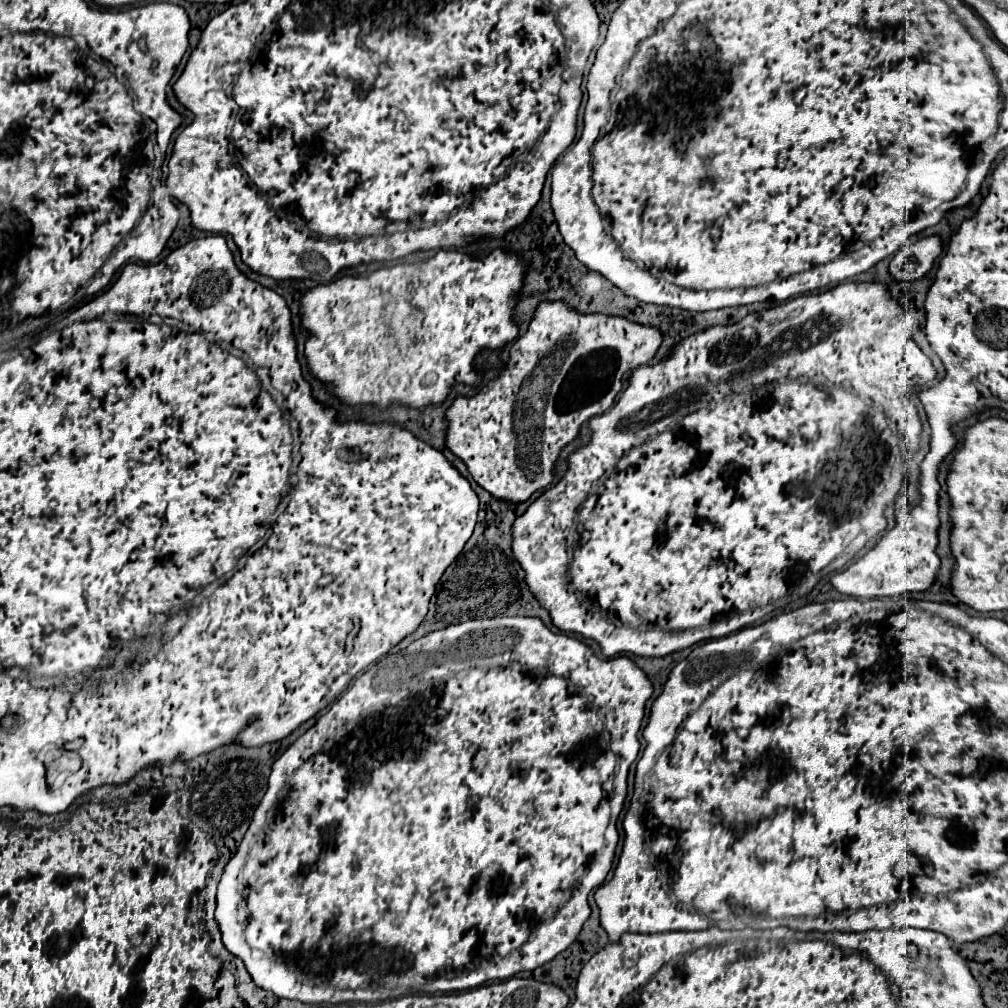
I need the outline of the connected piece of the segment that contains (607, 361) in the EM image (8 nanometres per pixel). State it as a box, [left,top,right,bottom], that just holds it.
[445,302,661,502]

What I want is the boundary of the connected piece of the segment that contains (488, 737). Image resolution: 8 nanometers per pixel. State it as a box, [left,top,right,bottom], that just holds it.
[215,616,653,1004]

